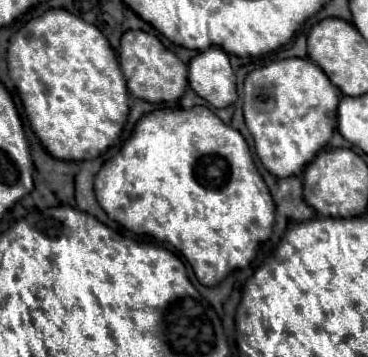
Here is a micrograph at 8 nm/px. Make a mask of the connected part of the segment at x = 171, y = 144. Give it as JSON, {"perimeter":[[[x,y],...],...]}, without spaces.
{"perimeter":[[[201,105],[191,109],[165,107],[145,113],[121,151],[103,163],[95,177],[95,195],[109,219],[137,235],[151,235],[181,251],[205,287],[213,287],[231,271],[247,267],[259,243],[271,237],[275,221],[275,203],[243,135]]]}

